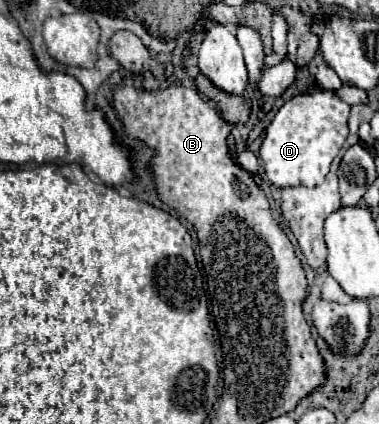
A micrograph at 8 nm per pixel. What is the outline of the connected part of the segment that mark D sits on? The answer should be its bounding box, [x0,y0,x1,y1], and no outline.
[260,91,350,187]

